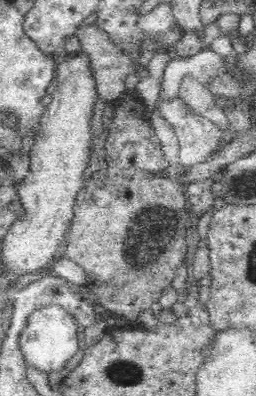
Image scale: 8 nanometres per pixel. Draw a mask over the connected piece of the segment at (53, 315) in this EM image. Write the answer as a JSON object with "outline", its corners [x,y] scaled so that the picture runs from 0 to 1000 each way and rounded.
{"outline":[[[168,768],[160,778],[121,788],[105,803],[105,818],[90,823],[74,843],[74,884],[90,891],[94,917],[129,924],[176,944],[238,934],[254,919],[301,894],[320,831],[297,803],[242,770]]]}

